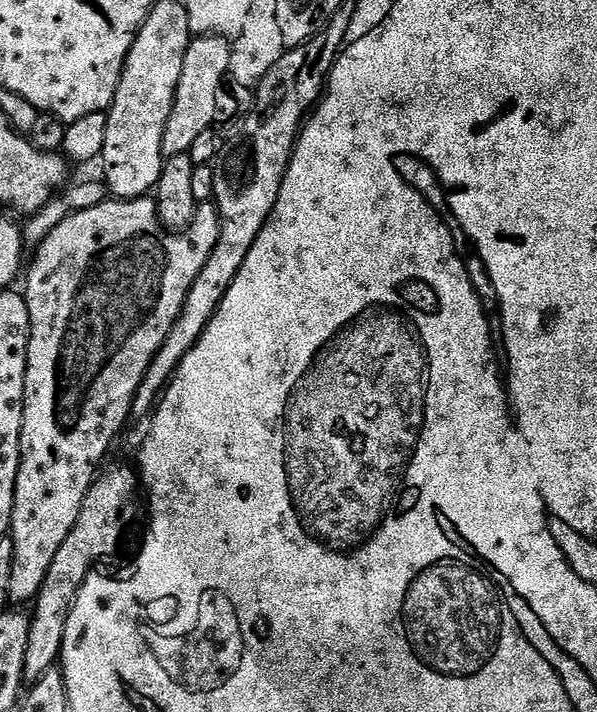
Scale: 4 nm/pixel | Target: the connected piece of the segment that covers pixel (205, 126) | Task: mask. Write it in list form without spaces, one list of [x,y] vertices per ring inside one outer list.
[[[196,36],[186,50],[186,58],[182,62],[182,78],[178,78],[178,90],[174,98],[174,106],[170,110],[170,118],[166,122],[166,130],[162,138],[162,150],[165,157],[186,155],[191,153],[194,141],[201,134],[209,131],[214,125],[216,99],[224,81],[229,75],[233,45],[222,36]]]

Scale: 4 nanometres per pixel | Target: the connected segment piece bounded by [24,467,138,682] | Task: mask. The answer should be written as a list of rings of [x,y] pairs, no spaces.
[[[135,467],[116,468],[113,472],[106,472],[86,494],[82,510],[78,514],[78,522],[74,522],[74,530],[66,534],[66,542],[62,542],[58,554],[54,554],[54,563],[46,574],[46,582],[42,582],[42,590],[36,595],[36,609],[31,609],[30,612],[32,625],[30,642],[26,648],[25,681],[39,680],[61,659],[66,622],[72,613],[73,604],[77,603],[81,588],[87,585],[93,575],[92,567],[120,544],[120,515],[123,514],[128,499],[135,494],[136,488],[138,492],[138,472]]]

